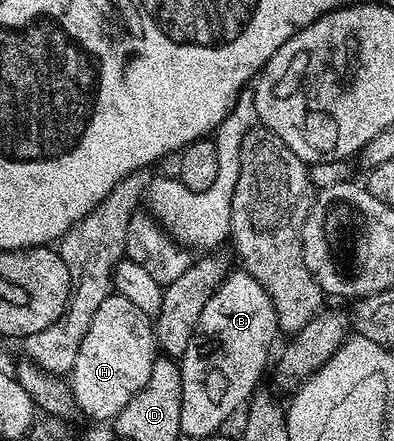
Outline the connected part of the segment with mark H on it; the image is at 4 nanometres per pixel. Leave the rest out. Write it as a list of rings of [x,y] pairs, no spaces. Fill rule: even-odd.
[[[115,292],[108,294],[98,312],[94,312],[86,336],[82,336],[70,375],[74,400],[78,400],[81,415],[100,422],[115,419],[146,384],[157,357],[153,319],[131,300],[126,300],[126,296]]]

